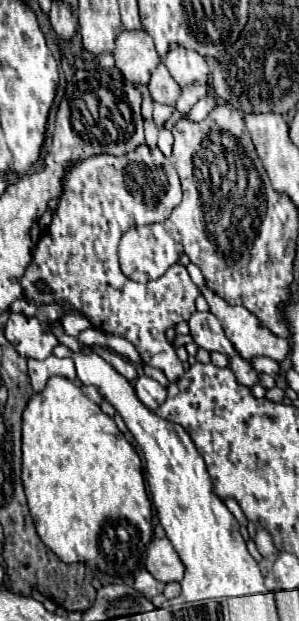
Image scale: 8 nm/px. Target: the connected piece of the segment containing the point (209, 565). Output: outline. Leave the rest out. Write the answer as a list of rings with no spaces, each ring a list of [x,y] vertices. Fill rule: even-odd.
[[[59,344],[53,354],[59,358],[73,358],[81,384],[93,384],[113,404],[113,408],[123,416],[129,432],[141,446],[147,464],[147,482],[153,506],[157,510],[161,526],[167,532],[167,538],[171,540],[175,552],[185,566],[185,578],[181,580],[183,592],[177,602],[267,592],[259,566],[247,552],[245,540],[239,532],[239,522],[215,496],[203,458],[199,456],[195,444],[191,444],[187,432],[179,424],[163,420],[155,412],[145,408],[143,402],[135,396],[129,380],[117,374],[89,346],[83,346],[83,350],[75,354],[67,346]]]

